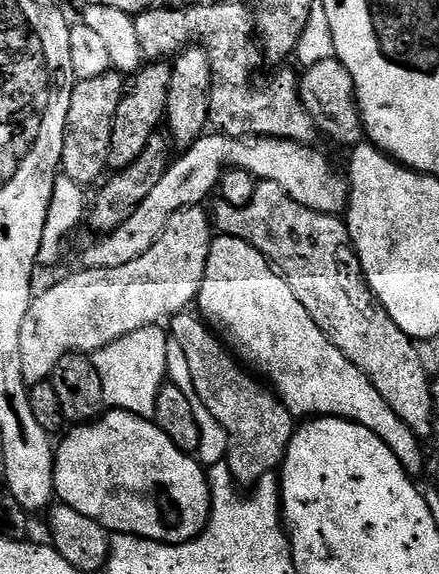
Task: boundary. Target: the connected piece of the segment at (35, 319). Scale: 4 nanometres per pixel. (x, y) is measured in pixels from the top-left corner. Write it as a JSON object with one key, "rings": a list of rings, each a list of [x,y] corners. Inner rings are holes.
{"rings":[[[204,206],[185,207],[179,213],[175,213],[169,219],[169,224],[163,229],[163,233],[159,233],[159,237],[155,241],[155,245],[151,245],[151,249],[147,249],[147,253],[143,253],[139,257],[135,257],[135,261],[127,261],[127,265],[119,265],[118,267],[85,267],[77,271],[74,275],[69,275],[66,279],[58,281],[54,287],[49,287],[45,292],[38,294],[32,305],[27,309],[27,317],[23,317],[23,333],[21,334],[21,344],[23,349],[23,377],[26,383],[32,385],[34,383],[46,382],[52,376],[55,365],[59,365],[59,361],[63,361],[63,357],[74,353],[94,353],[103,349],[111,342],[119,341],[127,334],[135,333],[141,327],[152,327],[160,324],[165,319],[168,320],[174,315],[180,315],[186,310],[185,307],[196,300],[199,289],[203,285],[203,277],[207,269],[207,257],[209,250],[215,238],[215,228],[211,222],[211,215],[208,210],[204,211]]]}

